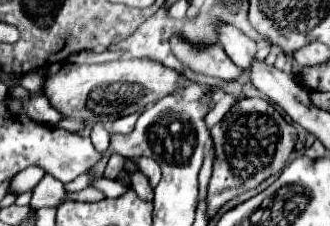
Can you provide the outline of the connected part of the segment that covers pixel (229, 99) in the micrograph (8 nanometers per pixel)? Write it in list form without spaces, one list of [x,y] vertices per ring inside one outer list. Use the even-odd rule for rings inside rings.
[[[220,94],[218,98],[216,98],[218,102],[216,102],[216,106],[214,106],[214,110],[206,116],[206,128],[212,128],[238,100],[240,100],[240,96],[236,96],[236,94]]]

